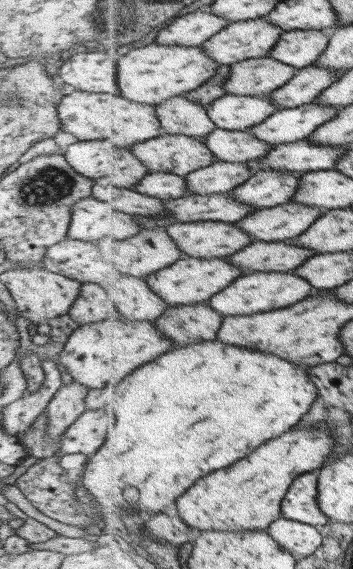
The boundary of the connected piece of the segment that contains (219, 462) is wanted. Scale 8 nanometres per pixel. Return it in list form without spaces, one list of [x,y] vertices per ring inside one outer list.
[[[216,338],[172,348],[154,362],[138,367],[120,384],[108,385],[108,392],[118,394],[116,403],[114,398],[108,398],[108,404],[104,404],[104,412],[117,414],[116,434],[112,428],[108,430],[108,438],[104,438],[102,448],[99,447],[87,459],[85,470],[82,470],[78,480],[86,499],[94,505],[94,513],[102,521],[105,531],[114,534],[116,520],[124,520],[114,518],[124,516],[118,514],[122,508],[142,510],[134,516],[150,516],[150,512],[178,515],[176,496],[186,493],[198,478],[246,458],[266,440],[280,437],[299,425],[319,395],[316,383],[308,374],[309,369],[274,353],[232,346]]]

